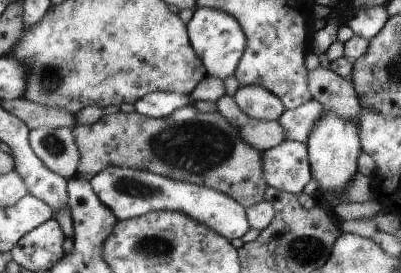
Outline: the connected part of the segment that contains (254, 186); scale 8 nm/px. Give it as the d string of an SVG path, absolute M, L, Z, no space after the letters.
M195 104L178 108L174 113L163 118L151 118L138 111L128 113L119 111L102 116L96 123L84 124L73 130L82 156L77 177L82 179L91 181L96 174L108 166L122 166L214 188L232 196L245 208L255 206L265 200L269 183L263 169L263 152L249 144L243 135L240 135L240 130L220 111L203 112Z

